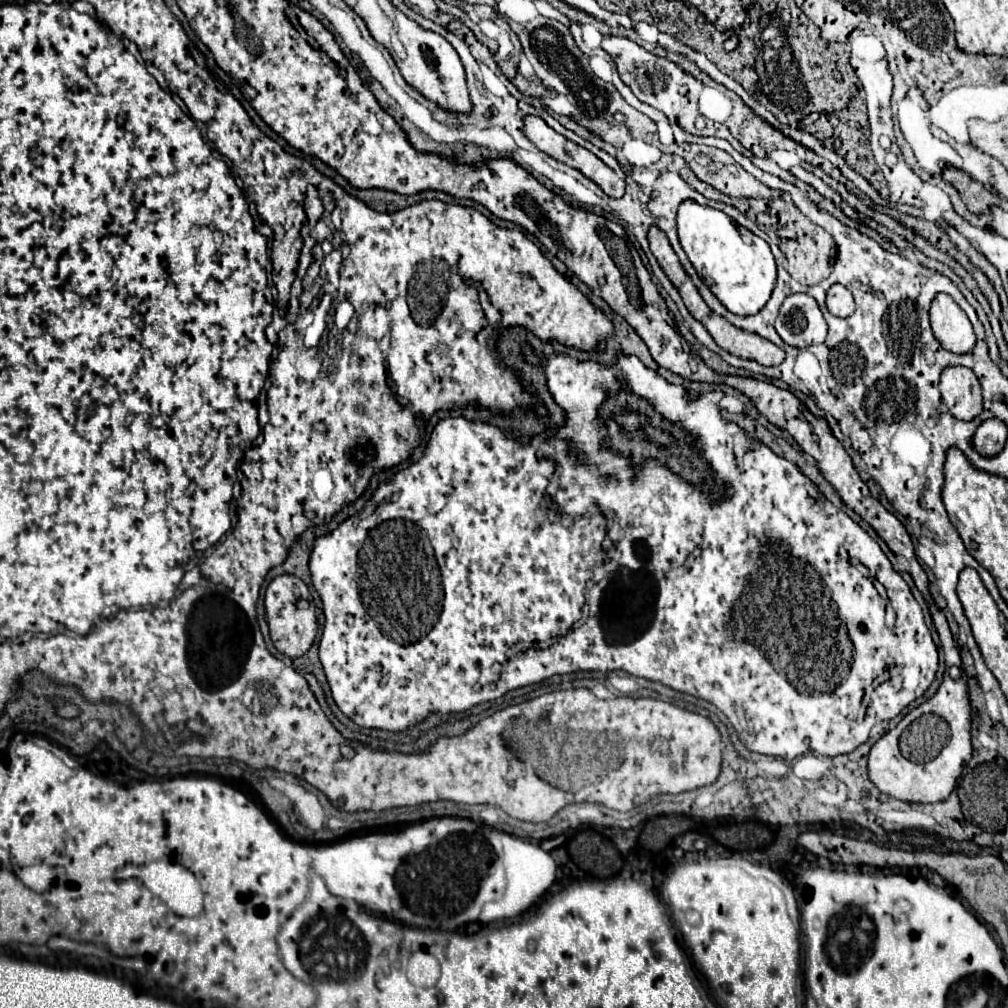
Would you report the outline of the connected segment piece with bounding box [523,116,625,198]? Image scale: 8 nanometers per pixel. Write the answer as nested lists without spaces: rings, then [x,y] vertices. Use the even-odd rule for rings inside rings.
[[[525,116],[523,124],[525,124],[525,126],[523,126],[525,136],[527,136],[541,152],[549,154],[551,158],[555,158],[555,160],[559,160],[559,162],[563,162],[563,164],[567,164],[567,166],[571,166],[571,168],[577,168],[577,170],[583,172],[587,178],[591,178],[591,180],[593,180],[607,196],[611,196],[611,198],[621,198],[621,196],[625,194],[625,182],[623,182],[623,178],[619,178],[619,176],[617,176],[603,160],[599,160],[593,152],[589,152],[587,148],[583,148],[583,146],[579,146],[579,144],[567,140],[565,136],[561,136],[559,132],[555,132],[551,126],[547,126],[545,120],[539,118],[539,116]]]

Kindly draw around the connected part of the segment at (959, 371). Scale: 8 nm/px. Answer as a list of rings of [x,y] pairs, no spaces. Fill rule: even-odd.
[[[947,366],[941,372],[939,392],[949,412],[959,420],[971,420],[983,410],[981,384],[965,366]]]

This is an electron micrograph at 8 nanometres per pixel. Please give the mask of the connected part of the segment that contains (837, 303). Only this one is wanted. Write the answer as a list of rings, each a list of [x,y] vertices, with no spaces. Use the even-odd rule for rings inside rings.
[[[833,284],[827,292],[827,308],[831,314],[835,314],[839,318],[851,316],[855,310],[855,302],[853,302],[851,292],[843,284]]]

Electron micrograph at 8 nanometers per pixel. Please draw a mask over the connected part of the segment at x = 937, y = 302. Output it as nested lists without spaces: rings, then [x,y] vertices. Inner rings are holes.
[[[935,294],[931,308],[931,328],[935,338],[951,352],[971,352],[975,346],[975,332],[967,314],[957,306],[949,294]]]

